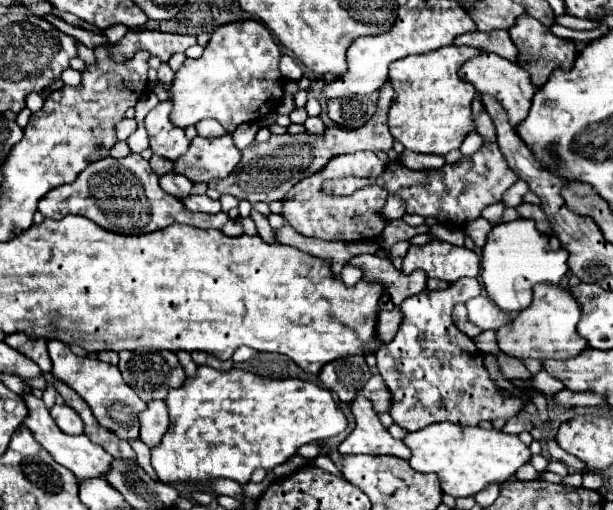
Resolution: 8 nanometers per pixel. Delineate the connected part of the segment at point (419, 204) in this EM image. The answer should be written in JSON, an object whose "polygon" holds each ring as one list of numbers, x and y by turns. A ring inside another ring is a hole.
{"polygon":[[475,95,473,99,473,119,477,123,477,133,485,139,485,145,481,151,477,151,471,157,465,157,457,161,455,165,445,165,449,169,437,169,437,171,411,171,399,161,391,161,381,177,375,179,381,187,385,187,389,193,397,193,407,203,407,213,417,213,423,217,435,217,439,223,461,227,471,219,477,219,481,211,487,205,499,203,501,195,517,181,515,171,509,169,505,163,503,153,497,147,497,131,495,125,485,111,485,105,481,103,481,97]]}

